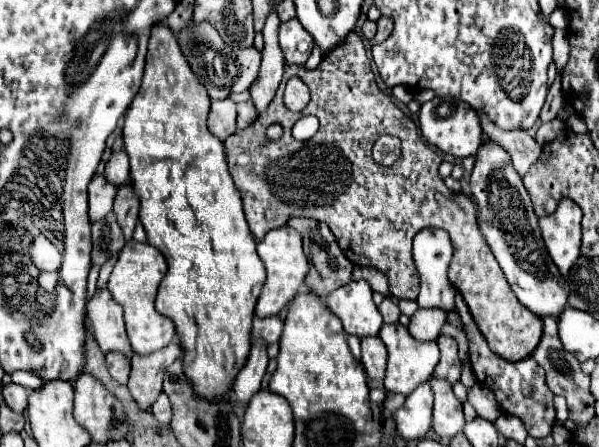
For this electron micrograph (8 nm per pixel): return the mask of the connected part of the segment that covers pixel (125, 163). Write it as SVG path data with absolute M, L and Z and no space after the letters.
M125 149L119 151L111 151L109 161L105 163L105 177L115 185L123 185L129 179L129 157L125 153Z

